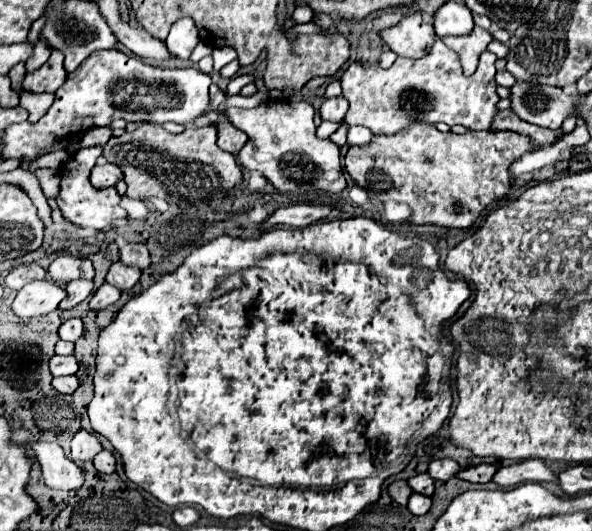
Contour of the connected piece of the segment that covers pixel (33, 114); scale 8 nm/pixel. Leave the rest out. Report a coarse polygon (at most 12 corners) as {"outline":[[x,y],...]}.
{"outline":[[19,93],[19,105],[29,121],[43,117],[53,103],[53,93]]}

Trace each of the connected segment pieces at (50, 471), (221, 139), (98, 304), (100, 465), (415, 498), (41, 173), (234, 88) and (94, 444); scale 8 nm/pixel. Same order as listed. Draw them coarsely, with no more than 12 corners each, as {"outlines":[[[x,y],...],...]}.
{"outlines":[[[33,443],[51,489],[77,491],[85,469],[59,443]],[[220,114],[217,127],[217,144],[227,153],[237,155],[248,137],[229,121],[222,122]],[[103,285],[93,293],[91,311],[117,303],[121,291]],[[101,451],[93,465],[99,473],[115,471],[111,451]],[[413,493],[407,509],[413,515],[425,515],[431,507],[431,497]],[[35,169],[43,195],[55,199],[59,195],[61,177],[53,169]],[[255,73],[237,75],[227,85],[227,95],[235,95],[247,83],[255,81]],[[79,429],[71,439],[71,459],[89,461],[101,451],[97,437]]]}

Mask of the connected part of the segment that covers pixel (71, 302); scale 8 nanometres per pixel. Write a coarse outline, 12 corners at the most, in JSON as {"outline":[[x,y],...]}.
{"outline":[[93,281],[67,283],[67,297],[59,309],[67,311],[93,293]]}

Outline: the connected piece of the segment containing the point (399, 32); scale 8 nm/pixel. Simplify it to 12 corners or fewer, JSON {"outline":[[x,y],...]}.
{"outline":[[415,13],[381,31],[399,57],[431,51],[435,29]]}

